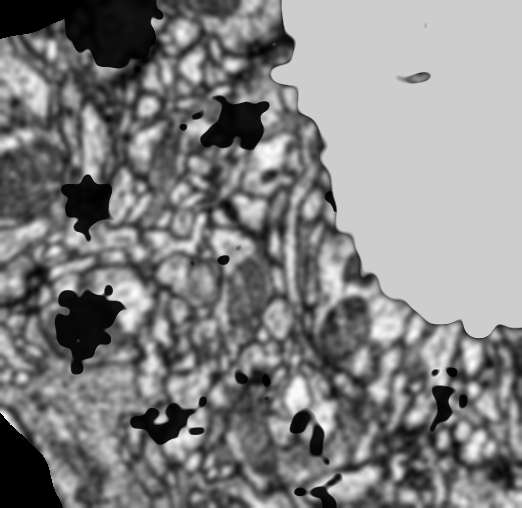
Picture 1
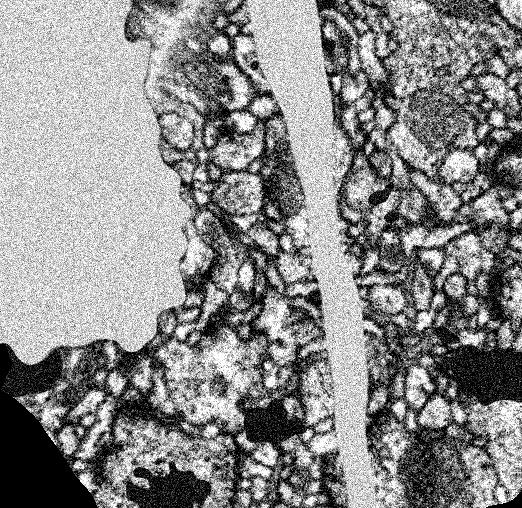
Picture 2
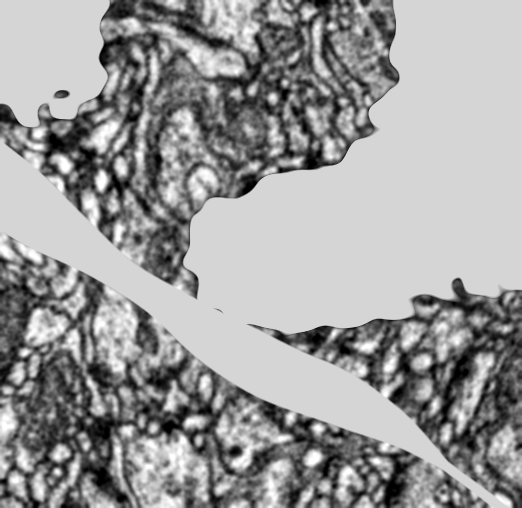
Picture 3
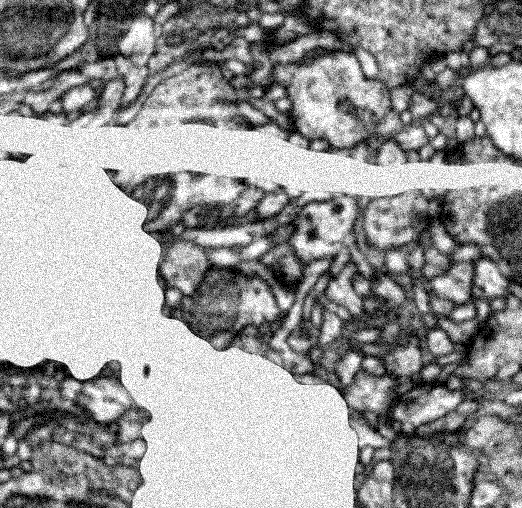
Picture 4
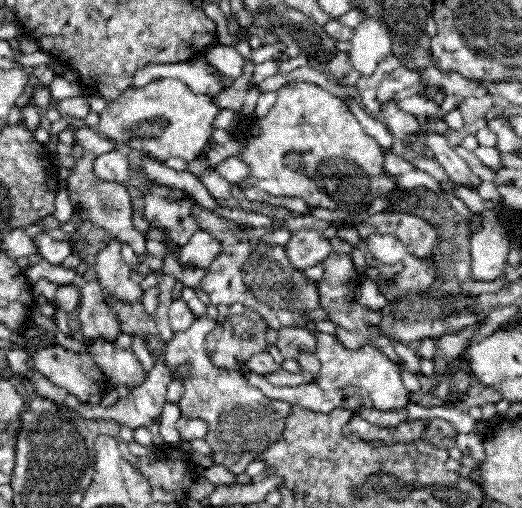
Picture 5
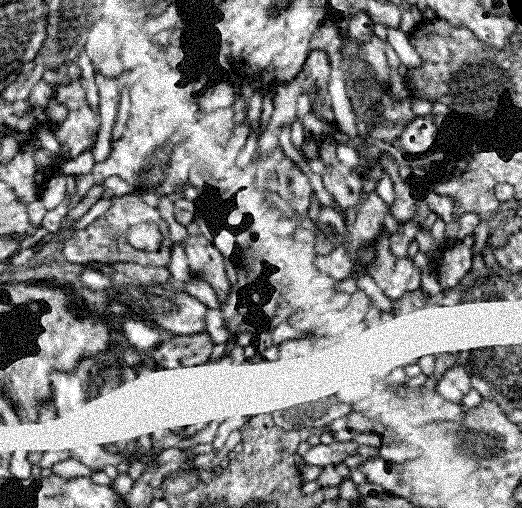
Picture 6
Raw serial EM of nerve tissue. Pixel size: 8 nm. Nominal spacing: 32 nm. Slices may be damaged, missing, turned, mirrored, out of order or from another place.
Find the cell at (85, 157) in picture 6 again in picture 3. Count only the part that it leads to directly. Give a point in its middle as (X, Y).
(105, 179)

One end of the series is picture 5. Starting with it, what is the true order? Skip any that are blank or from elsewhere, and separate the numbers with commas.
5, 1, 4, 3, 2, 6

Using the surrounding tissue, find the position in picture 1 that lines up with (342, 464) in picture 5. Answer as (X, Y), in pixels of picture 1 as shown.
(91, 430)

